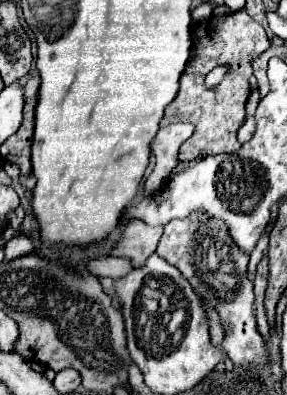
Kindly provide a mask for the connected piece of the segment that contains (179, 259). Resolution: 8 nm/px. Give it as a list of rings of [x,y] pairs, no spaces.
[[[193,212],[183,220],[171,220],[161,236],[159,254],[169,264],[173,264],[189,280],[195,294],[205,298],[207,306],[211,306],[219,314],[223,328],[221,348],[231,358],[231,362],[235,366],[243,366],[243,362],[249,362],[253,366],[265,364],[269,360],[269,354],[265,350],[263,336],[257,332],[253,310],[253,280],[247,276],[249,254],[241,252],[239,246],[231,240],[227,224],[211,218],[205,212]]]

